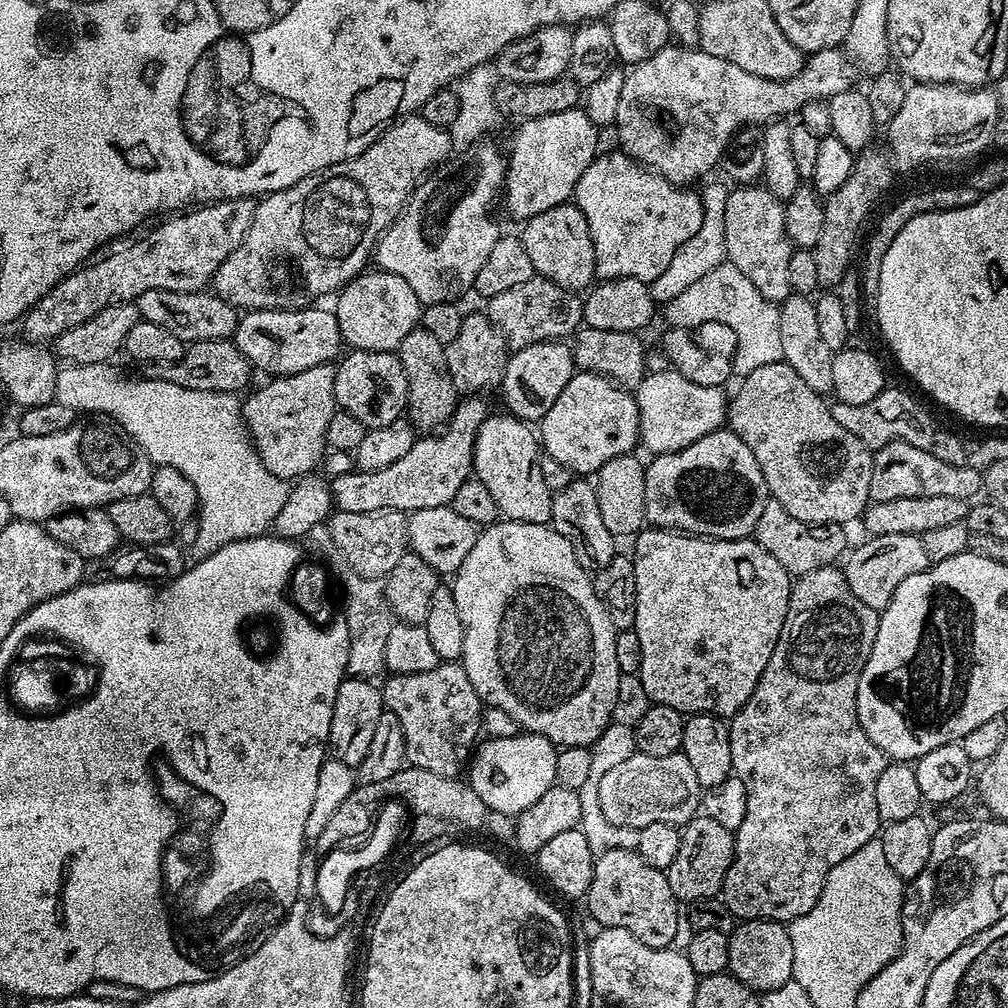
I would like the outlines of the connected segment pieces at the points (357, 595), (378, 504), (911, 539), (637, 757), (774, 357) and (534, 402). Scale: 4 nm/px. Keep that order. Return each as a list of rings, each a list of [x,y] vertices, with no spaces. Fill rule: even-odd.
[[[347,566],[341,569],[338,584],[344,587],[342,622],[347,626],[350,638],[347,675],[352,678],[376,678],[379,672],[385,671],[386,638],[390,638],[394,615],[384,597],[384,584],[380,580],[366,578]]]
[[[480,396],[461,399],[457,403],[451,419],[448,420],[447,427],[439,434],[428,434],[417,439],[410,454],[406,454],[406,458],[398,458],[398,462],[394,462],[394,466],[386,466],[385,469],[373,472],[352,470],[352,472],[344,472],[341,476],[331,478],[333,505],[342,512],[403,512],[405,514],[451,505],[454,494],[458,494],[462,484],[469,480],[474,472],[472,455],[476,445],[476,435],[482,422],[486,422],[486,418],[490,414],[490,408],[484,400],[487,399]]]
[[[882,534],[881,536],[865,539],[865,541],[865,544],[858,545],[853,552],[851,549],[847,553],[846,559],[842,564],[844,577],[850,582],[850,588],[854,590],[854,594],[858,594],[858,598],[862,598],[862,602],[866,602],[866,606],[883,610],[894,598],[898,586],[902,586],[902,582],[906,582],[906,578],[910,578],[919,572],[925,572],[929,568],[930,559],[923,539],[919,536],[911,536],[910,534]]]
[[[639,750],[601,778],[598,798],[602,814],[610,823],[622,827],[641,828],[650,822],[670,822],[683,826],[697,815],[702,808],[702,789],[694,769],[685,758],[683,751],[654,757]]]
[[[730,262],[720,264],[710,274],[698,278],[678,298],[668,301],[663,309],[667,322],[673,328],[693,326],[692,324],[725,324],[736,335],[739,343],[734,351],[734,368],[741,377],[750,375],[758,366],[775,364],[784,355],[780,333],[780,310],[773,301],[767,300]]]
[[[543,340],[525,348],[515,349],[508,357],[506,374],[502,378],[499,391],[504,392],[504,404],[511,415],[525,422],[538,422],[558,402],[558,394],[566,390],[566,382],[577,371],[572,359],[572,349],[558,340]]]

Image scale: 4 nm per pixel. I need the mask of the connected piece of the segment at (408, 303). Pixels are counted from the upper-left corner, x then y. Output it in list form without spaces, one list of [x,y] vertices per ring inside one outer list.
[[[365,270],[340,289],[335,297],[340,339],[349,349],[362,352],[396,352],[402,338],[422,320],[420,299],[410,290],[410,282],[383,270]]]

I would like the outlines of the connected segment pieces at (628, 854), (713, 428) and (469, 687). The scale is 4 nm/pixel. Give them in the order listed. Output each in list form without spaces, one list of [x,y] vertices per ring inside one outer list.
[[[627,847],[608,849],[596,856],[587,904],[597,925],[630,930],[638,942],[657,950],[672,946],[682,909],[677,889],[668,881],[668,872],[642,862],[640,855]]]
[[[675,370],[667,371],[649,371],[634,389],[636,404],[640,407],[640,439],[652,454],[677,452],[706,434],[721,431],[728,414],[729,397],[724,388],[698,386],[698,382],[690,382]]]
[[[442,662],[434,670],[426,670],[422,674],[392,674],[387,678],[389,680],[382,684],[384,707],[393,712],[402,726],[407,763],[413,768],[430,770],[430,774],[459,777],[473,755],[476,735],[482,732],[482,701],[463,663]]]

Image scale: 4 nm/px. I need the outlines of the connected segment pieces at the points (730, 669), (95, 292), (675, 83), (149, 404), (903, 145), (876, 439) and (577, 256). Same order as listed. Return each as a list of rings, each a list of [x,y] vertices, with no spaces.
[[[648,526],[636,533],[634,543],[636,543],[636,552],[634,551],[632,561],[636,583],[635,632],[642,644],[642,662],[638,675],[651,703],[673,707],[674,710],[683,714],[711,714],[721,718],[735,716],[738,710],[742,710],[750,694],[754,694],[758,686],[758,678],[762,678],[762,670],[766,670],[766,662],[770,662],[770,654],[774,654],[774,646],[778,642],[784,619],[788,613],[788,603],[794,583],[793,577],[789,576],[785,568],[752,538],[713,540],[707,536],[694,536],[687,532]]]
[[[252,198],[218,200],[173,215],[149,236],[134,241],[129,248],[120,248],[101,260],[93,259],[85,263],[54,285],[33,308],[24,313],[23,339],[29,342],[55,341],[66,330],[78,326],[78,322],[94,318],[98,310],[111,304],[131,304],[146,294],[146,290],[198,292],[207,289],[213,283],[218,266],[222,266],[222,262],[238,250],[242,238],[250,230],[256,205],[257,201]]]
[[[669,46],[658,50],[654,58],[646,58],[646,62],[635,65],[625,75],[614,125],[614,131],[620,135],[619,147],[631,160],[637,160],[677,186],[695,185],[692,183],[699,176],[706,175],[715,164],[717,167],[723,161],[733,136],[740,129],[764,126],[788,118],[791,112],[792,115],[799,113],[806,102],[831,98],[853,87],[853,65],[840,48],[811,53],[803,71],[790,80],[758,78],[758,74],[750,74],[750,70],[742,70],[742,66],[726,62],[726,58],[714,58],[714,54],[692,48]]]
[[[68,364],[67,366],[61,367],[56,373],[55,403],[61,404],[62,406],[70,406],[70,410],[74,410],[77,414],[84,414],[84,412],[105,412],[108,415],[105,417],[111,418],[119,427],[123,428],[130,439],[152,459],[153,465],[168,465],[173,467],[174,470],[180,471],[194,484],[194,489],[197,491],[197,498],[199,500],[198,521],[200,520],[200,525],[196,528],[196,545],[192,548],[193,557],[196,560],[204,560],[210,554],[217,552],[222,546],[233,544],[239,540],[248,540],[252,536],[265,535],[273,525],[275,516],[282,510],[282,506],[287,500],[290,484],[289,481],[270,474],[270,470],[266,470],[266,466],[260,461],[260,456],[256,453],[256,446],[252,443],[244,426],[241,401],[235,395],[226,392],[186,390],[174,382],[159,378],[153,378],[153,380],[112,381],[108,380],[108,370],[110,370],[108,364]]]
[[[916,82],[908,88],[902,110],[886,126],[887,147],[899,163],[901,160],[912,168],[931,160],[964,160],[991,145],[994,126],[1001,115],[1002,105],[995,91]]]
[[[885,387],[884,391],[878,394],[878,398],[870,398],[870,402],[862,402],[862,406],[850,406],[839,402],[831,405],[834,418],[854,438],[862,438],[862,442],[873,450],[886,447],[895,440],[910,442],[910,446],[931,449],[934,438],[938,431],[938,425],[932,421],[932,416],[911,396],[900,388]]]
[[[575,202],[542,210],[542,214],[534,214],[529,220],[523,221],[522,228],[526,254],[530,257],[535,275],[545,276],[550,282],[565,288],[567,292],[577,294],[583,293],[597,279],[596,251],[590,226],[586,222],[586,214],[582,214]]]

